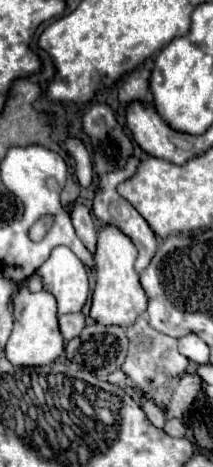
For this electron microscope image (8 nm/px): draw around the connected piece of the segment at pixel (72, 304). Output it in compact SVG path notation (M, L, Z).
M66 246L52 250L50 258L36 270L46 292L54 294L58 314L80 312L86 304L90 284L82 260Z

